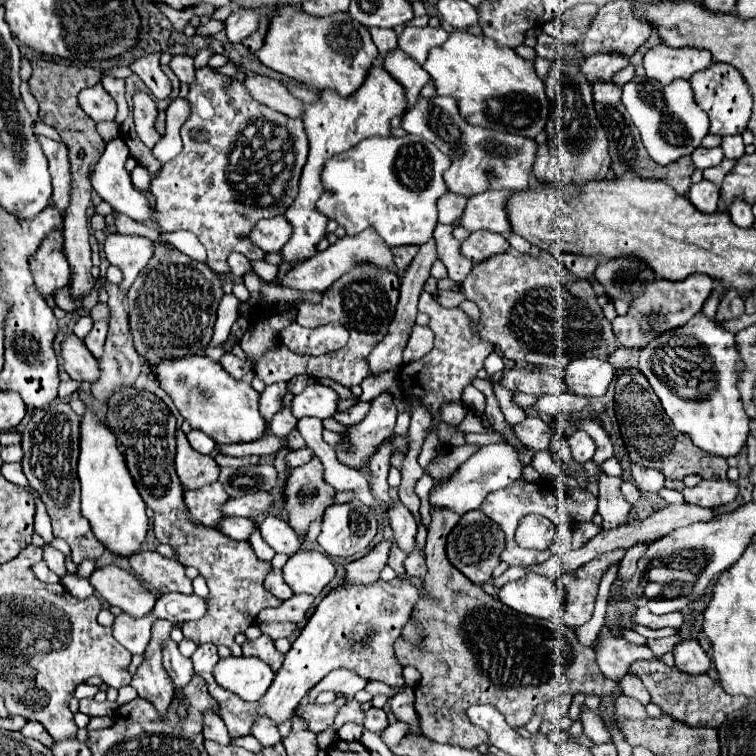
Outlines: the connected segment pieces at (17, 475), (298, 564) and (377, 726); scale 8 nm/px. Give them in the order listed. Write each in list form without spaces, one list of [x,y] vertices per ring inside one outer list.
[[[15,462],[15,464],[3,464],[1,472],[9,482],[15,482],[19,486],[25,486],[25,488],[31,488],[29,482],[25,480],[25,474],[21,470],[21,462]]]
[[[315,550],[293,554],[283,566],[283,580],[295,594],[319,596],[321,590],[333,580],[333,562]]]
[[[371,708],[365,718],[363,718],[363,726],[369,730],[369,732],[375,732],[375,734],[383,734],[383,730],[387,728],[387,714],[381,710],[381,708]]]

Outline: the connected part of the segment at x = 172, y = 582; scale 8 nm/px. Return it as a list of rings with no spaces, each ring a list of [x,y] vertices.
[[[139,552],[129,562],[135,576],[159,594],[193,592],[191,580],[185,576],[185,566],[175,558],[165,558],[159,552]]]

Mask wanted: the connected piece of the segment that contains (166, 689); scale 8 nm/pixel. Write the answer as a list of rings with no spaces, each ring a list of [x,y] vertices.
[[[157,620],[153,624],[153,636],[149,648],[145,650],[147,660],[137,668],[131,686],[139,692],[139,698],[151,702],[159,712],[161,720],[165,720],[169,704],[173,700],[173,684],[169,684],[169,674],[161,664],[161,640],[169,636],[173,624]]]

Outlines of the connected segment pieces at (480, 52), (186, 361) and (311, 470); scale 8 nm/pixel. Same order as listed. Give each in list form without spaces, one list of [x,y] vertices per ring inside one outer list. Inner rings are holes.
[[[453,30],[445,44],[441,44],[441,46],[433,48],[433,52],[429,52],[429,60],[425,62],[423,68],[435,80],[439,96],[453,96],[459,100],[459,112],[469,124],[493,128],[499,132],[529,136],[529,138],[535,138],[539,132],[543,132],[543,128],[547,124],[549,100],[545,96],[545,82],[537,76],[533,62],[517,56],[511,48],[497,46],[493,40],[489,40],[483,34],[475,36],[471,32]]]
[[[187,354],[175,360],[159,360],[155,366],[159,386],[177,406],[179,414],[193,426],[213,436],[217,444],[241,444],[253,442],[267,430],[265,420],[259,414],[259,394],[251,384],[231,378],[219,362],[209,356]]]
[[[319,458],[291,470],[285,486],[285,510],[291,528],[303,536],[309,524],[323,516],[325,508],[333,504],[335,488],[323,480],[323,466]]]

